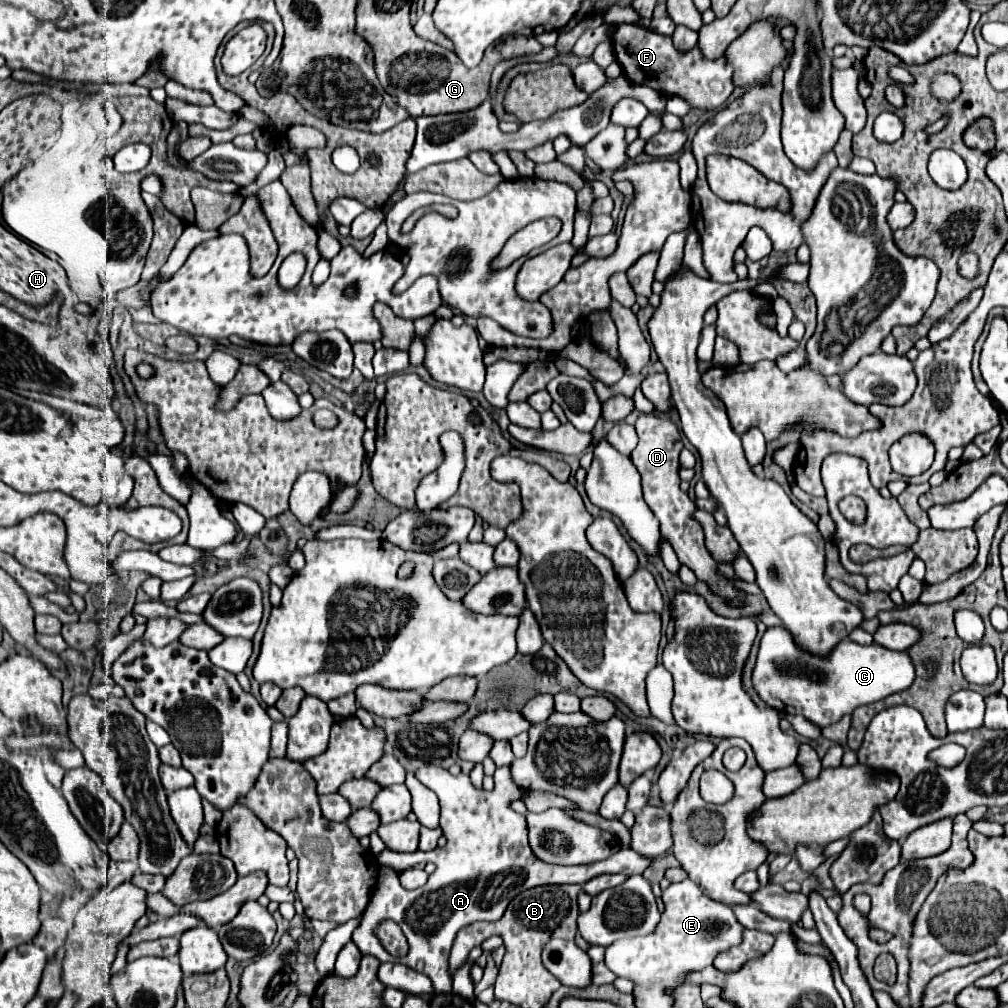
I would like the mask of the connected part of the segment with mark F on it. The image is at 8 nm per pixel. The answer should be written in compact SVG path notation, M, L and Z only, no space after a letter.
M616 23L612 27L612 47L630 83L648 85L664 97L680 97L688 101L692 109L716 109L732 95L734 83L730 83L730 67L726 67L724 57L716 61L702 59L702 51L698 51L698 47L680 53L674 49L672 37L648 31L640 25Z

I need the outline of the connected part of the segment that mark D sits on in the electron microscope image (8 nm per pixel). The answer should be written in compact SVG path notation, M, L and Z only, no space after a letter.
M640 415L636 421L636 433L638 433L638 445L632 451L632 461L642 477L642 489L644 489L644 499L648 503L648 507L654 511L656 519L660 521L660 531L662 537L666 537L670 541L670 545L674 547L680 563L688 565L698 579L706 581L712 585L712 589L716 593L720 593L722 597L732 599L732 603L740 603L740 593L730 585L730 581L724 575L718 575L716 571L716 563L712 559L712 555L706 551L704 545L704 531L702 525L694 519L694 511L696 505L690 501L688 493L680 491L680 477L678 477L678 455L682 451L682 441L680 441L680 433L676 429L676 425L668 419L660 419L656 415Z

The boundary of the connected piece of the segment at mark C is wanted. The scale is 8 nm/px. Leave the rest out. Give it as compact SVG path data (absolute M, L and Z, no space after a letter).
M768 627L760 641L752 681L758 695L770 707L788 715L804 715L818 727L826 727L860 705L880 701L910 687L914 681L914 665L904 651L898 653L878 643L858 645L854 641L838 643L826 659L818 659L800 651L782 627Z

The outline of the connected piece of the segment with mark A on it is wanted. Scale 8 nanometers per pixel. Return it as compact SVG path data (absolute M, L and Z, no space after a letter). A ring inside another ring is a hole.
M426 765L416 771L420 783L432 789L440 799L440 827L448 843L444 847L436 847L426 853L428 861L436 865L436 871L428 877L426 885L406 891L398 881L398 871L390 865L380 865L376 891L372 901L368 903L360 925L352 933L352 941L362 953L374 955L378 961L390 963L406 963L406 967L414 971L428 973L434 983L436 993L450 993L450 977L448 977L448 957L450 947L456 939L456 933L468 923L476 921L498 921L508 903L522 891L538 887L538 885L564 885L578 883L584 885L596 875L602 873L624 873L634 875L642 873L650 859L634 853L632 849L620 849L616 855L590 863L590 865L574 865L560 867L548 865L534 857L528 839L526 839L526 817L514 813L508 803L522 797L522 789L518 789L510 777L510 767L496 769L494 791L478 791L470 783L468 775L450 775L442 767ZM382 919L394 919L402 933L408 939L410 951L406 957L392 957L384 951L380 941L372 935L372 929Z

